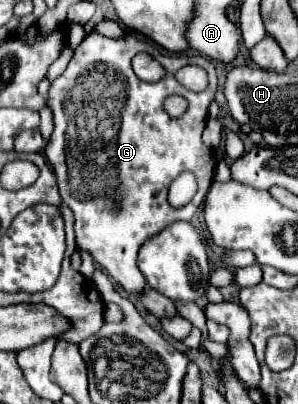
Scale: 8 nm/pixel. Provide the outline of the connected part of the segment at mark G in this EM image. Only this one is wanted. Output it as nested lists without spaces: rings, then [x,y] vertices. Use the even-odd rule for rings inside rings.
[[[95,31],[87,33],[81,45],[77,47],[71,63],[67,69],[51,83],[47,93],[47,107],[53,113],[53,133],[47,143],[45,155],[51,161],[57,185],[63,197],[63,203],[75,213],[75,237],[79,250],[89,251],[95,257],[95,263],[113,277],[125,291],[129,293],[141,293],[145,287],[145,279],[137,267],[137,253],[145,239],[155,235],[157,231],[165,229],[173,221],[191,221],[197,207],[203,203],[211,181],[213,181],[213,169],[215,169],[215,151],[209,149],[201,141],[201,133],[207,123],[207,111],[209,105],[215,101],[217,91],[217,73],[215,65],[199,55],[197,51],[189,53],[167,53],[161,51],[155,45],[149,45],[145,41],[139,41],[133,33],[127,33],[119,39],[111,39],[105,35],[99,35]],[[137,53],[149,53],[159,59],[159,63],[169,71],[169,75],[159,83],[145,83],[141,81],[133,69],[131,59]],[[185,65],[199,65],[209,75],[209,87],[201,93],[193,93],[185,89],[177,79],[175,73]],[[167,95],[183,95],[189,101],[187,113],[179,119],[173,119],[163,109],[163,99]],[[79,125],[93,125],[93,131],[79,129]],[[183,171],[193,171],[199,179],[199,191],[197,197],[185,207],[171,207],[167,201],[167,191],[173,179],[177,179]]]

